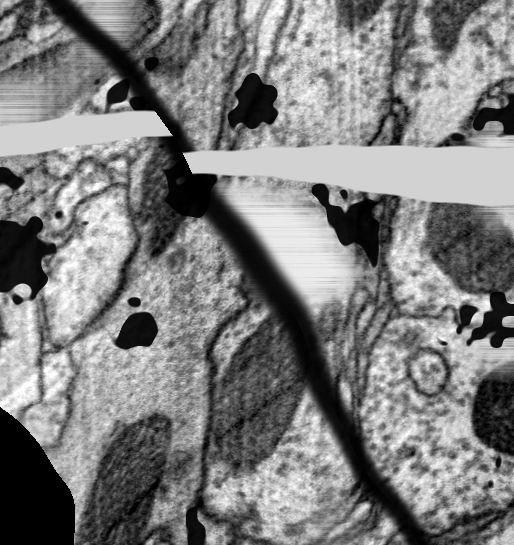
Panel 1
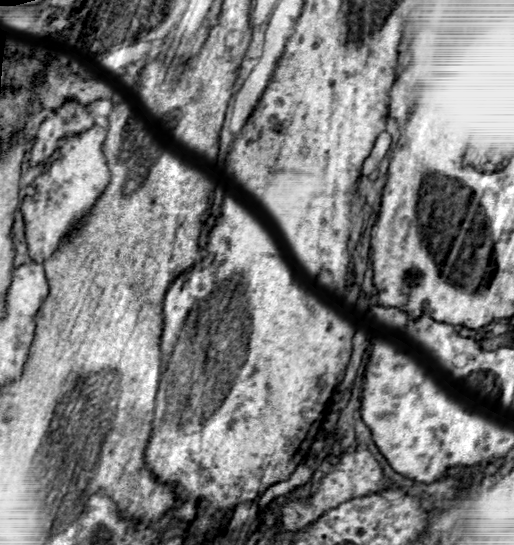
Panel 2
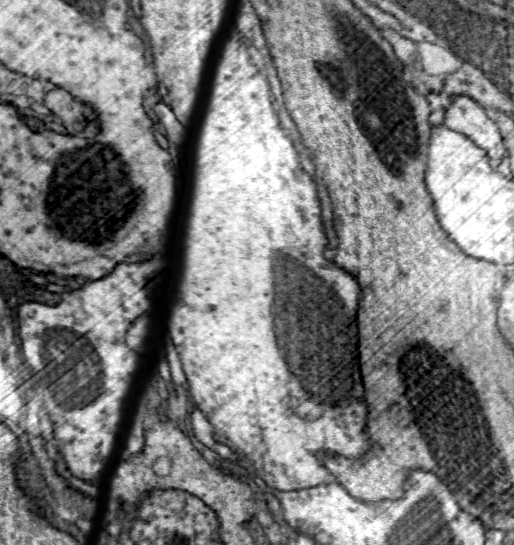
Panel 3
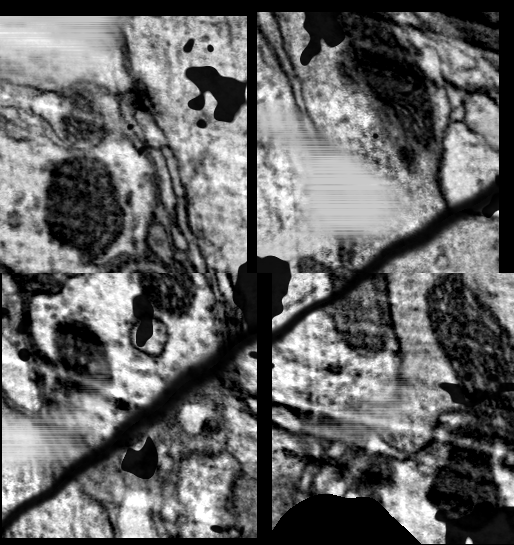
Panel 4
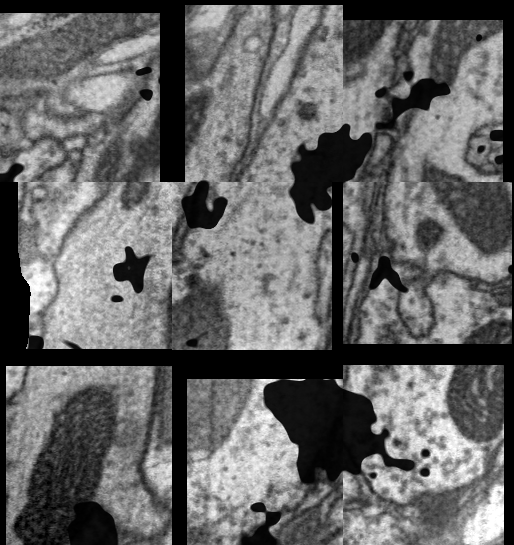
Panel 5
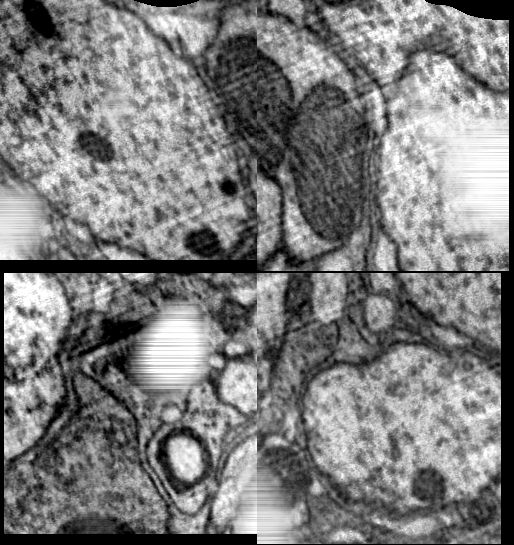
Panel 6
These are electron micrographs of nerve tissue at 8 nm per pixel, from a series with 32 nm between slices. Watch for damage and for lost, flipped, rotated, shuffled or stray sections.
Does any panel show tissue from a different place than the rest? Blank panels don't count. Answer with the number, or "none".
6

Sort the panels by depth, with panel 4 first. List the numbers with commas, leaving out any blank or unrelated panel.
4, 3, 1, 2, 5

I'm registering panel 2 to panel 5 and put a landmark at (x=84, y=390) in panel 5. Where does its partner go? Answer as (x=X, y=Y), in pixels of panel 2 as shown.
(x=85, y=379)

